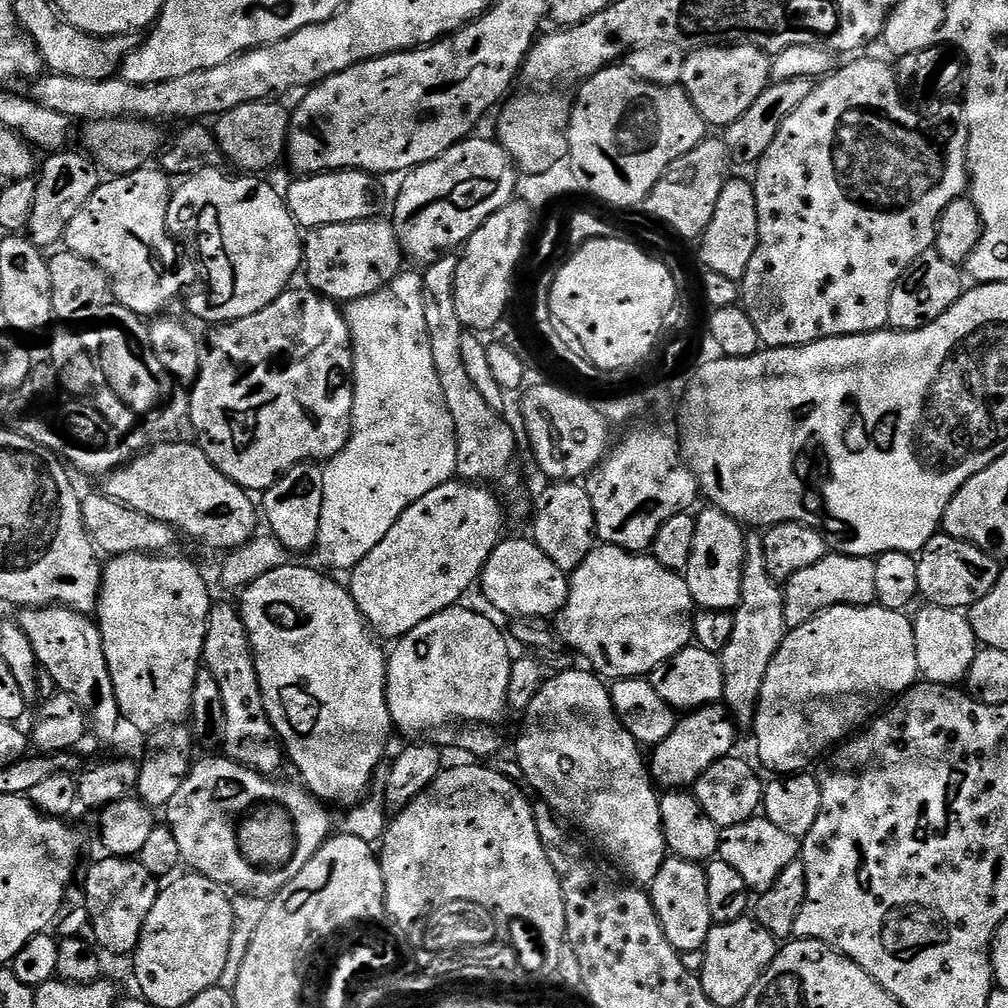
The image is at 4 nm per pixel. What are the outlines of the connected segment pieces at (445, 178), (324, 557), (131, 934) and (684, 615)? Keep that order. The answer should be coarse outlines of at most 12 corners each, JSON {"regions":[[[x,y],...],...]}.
{"regions":[[[469,138],[403,177],[407,259],[459,249],[513,203],[518,172]],[[424,278],[351,301],[352,434],[318,553],[350,572],[457,475]],[[108,856],[83,907],[105,953],[135,953],[162,887],[139,859]],[[604,544],[554,628],[615,682],[693,643],[692,595]]]}

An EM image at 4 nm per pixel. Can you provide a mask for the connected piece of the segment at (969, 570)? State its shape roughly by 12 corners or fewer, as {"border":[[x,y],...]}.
{"border":[[937,534],[918,553],[919,595],[971,609],[998,582],[991,551]]}

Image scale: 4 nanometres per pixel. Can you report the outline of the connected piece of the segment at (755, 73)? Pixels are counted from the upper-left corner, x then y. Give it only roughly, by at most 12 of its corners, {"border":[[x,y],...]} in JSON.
{"border":[[751,46],[687,53],[680,84],[705,125],[733,124],[770,83]]}

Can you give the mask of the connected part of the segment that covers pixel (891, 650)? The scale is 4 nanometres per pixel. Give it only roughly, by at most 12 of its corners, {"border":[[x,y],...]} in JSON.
{"border":[[839,604],[785,635],[754,713],[805,771],[917,683],[903,611]]}

